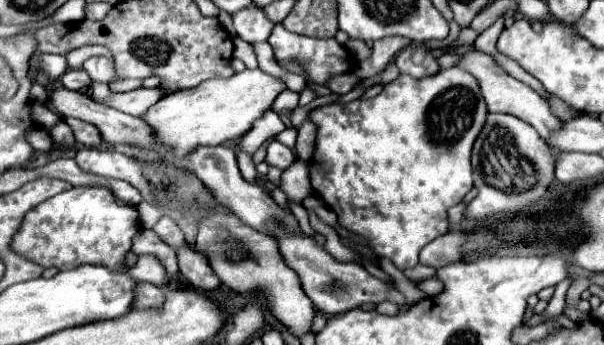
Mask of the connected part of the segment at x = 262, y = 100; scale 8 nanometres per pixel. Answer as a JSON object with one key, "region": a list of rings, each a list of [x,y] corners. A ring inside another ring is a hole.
{"region":[[[244,69],[242,73],[234,73],[226,79],[208,79],[206,83],[200,83],[198,87],[176,91],[172,95],[166,95],[156,105],[148,109],[144,115],[144,121],[148,121],[156,129],[156,137],[172,147],[176,155],[186,155],[188,151],[194,151],[200,145],[220,145],[228,139],[234,139],[242,133],[246,133],[256,119],[260,119],[266,111],[272,109],[276,97],[286,89],[286,83],[280,77],[268,75],[262,69]]]}

